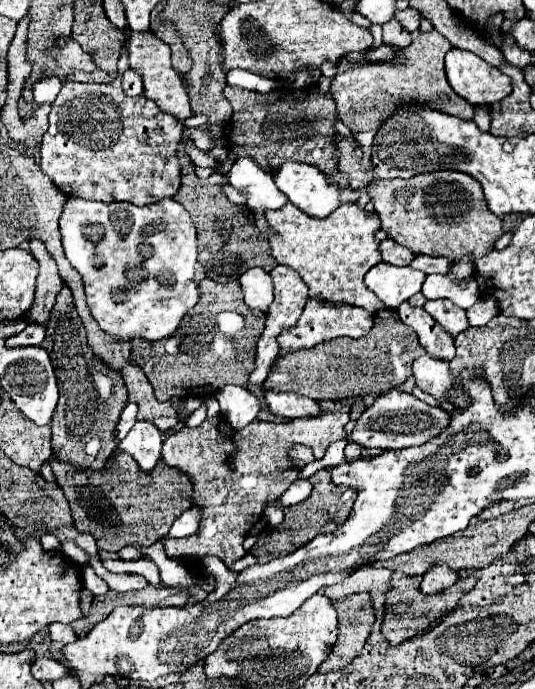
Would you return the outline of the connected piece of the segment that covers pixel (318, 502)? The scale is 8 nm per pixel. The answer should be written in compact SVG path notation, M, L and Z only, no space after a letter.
M331 469L317 471L315 475L309 477L309 483L313 485L311 495L297 505L283 507L283 513L285 513L283 523L275 525L275 527L265 527L259 533L257 543L251 547L251 553L259 559L259 563L267 563L267 561L273 561L277 557L285 557L285 555L297 551L299 547L307 545L313 537L317 537L321 533L333 533L349 517L349 511L353 507L353 501L357 497L357 493L349 487L335 485L331 481Z

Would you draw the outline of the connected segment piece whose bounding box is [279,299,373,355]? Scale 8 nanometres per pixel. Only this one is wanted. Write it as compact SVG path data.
M309 299L297 325L293 329L281 333L281 337L279 337L281 353L279 355L285 355L293 349L310 349L323 341L330 341L337 337L363 337L369 333L371 327L373 327L373 315L361 307L321 303L317 299Z

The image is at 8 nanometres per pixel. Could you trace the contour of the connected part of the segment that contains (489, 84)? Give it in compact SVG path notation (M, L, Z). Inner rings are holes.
M453 47L445 55L445 73L447 73L447 81L449 81L451 89L459 97L463 97L467 103L471 103L473 107L499 103L503 97L507 97L511 93L511 79L505 73L501 73L497 67L485 63L485 59L481 59L479 55L471 53L471 51L465 51L465 49Z

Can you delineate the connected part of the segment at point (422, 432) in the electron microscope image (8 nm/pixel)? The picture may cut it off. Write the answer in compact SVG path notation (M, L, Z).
M391 389L361 413L361 417L357 419L357 427L351 433L351 441L359 443L361 447L381 447L381 449L417 447L441 435L441 431L449 427L449 421L451 413L445 411L443 407L431 407L413 397L411 393Z

